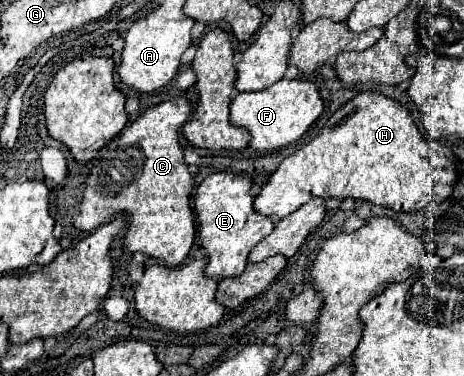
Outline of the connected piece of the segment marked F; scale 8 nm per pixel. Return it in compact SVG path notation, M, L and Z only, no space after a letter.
M280 79L274 85L262 91L244 91L238 93L230 103L230 121L234 125L242 125L252 133L250 147L264 151L264 149L278 149L288 143L300 139L308 127L320 117L324 111L324 101L320 95L318 85L312 79Z

